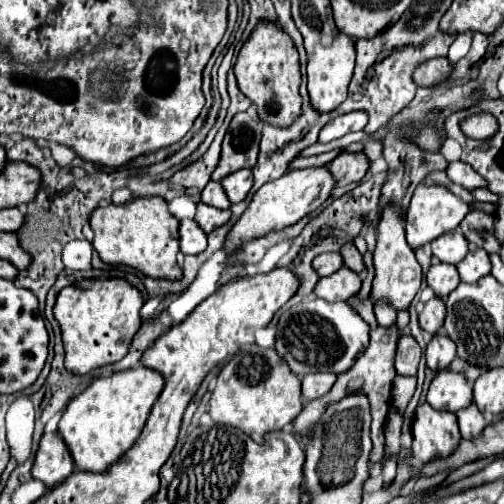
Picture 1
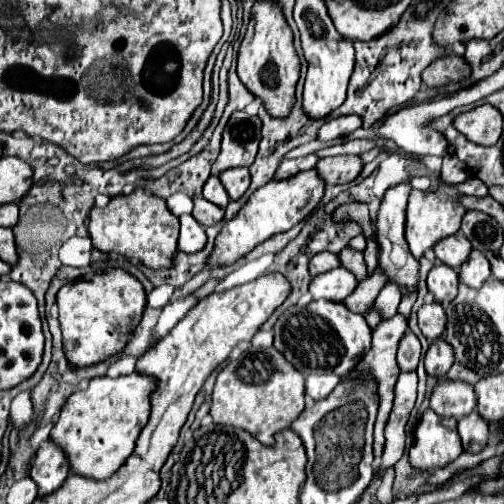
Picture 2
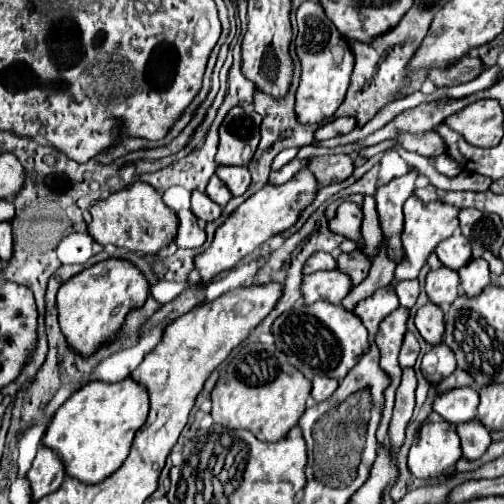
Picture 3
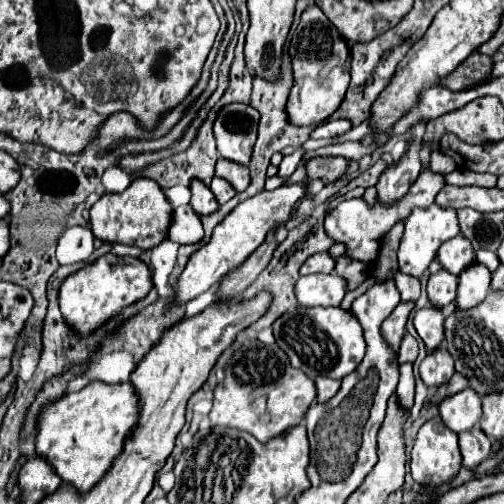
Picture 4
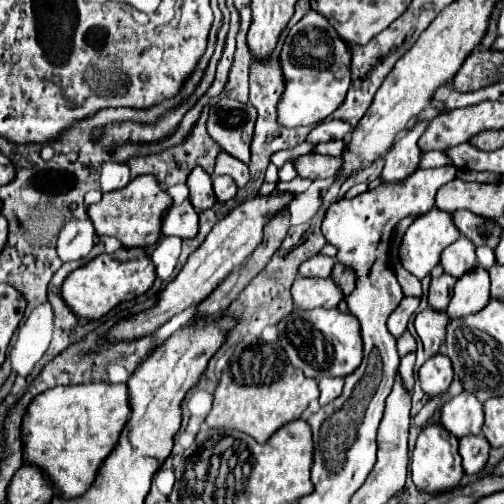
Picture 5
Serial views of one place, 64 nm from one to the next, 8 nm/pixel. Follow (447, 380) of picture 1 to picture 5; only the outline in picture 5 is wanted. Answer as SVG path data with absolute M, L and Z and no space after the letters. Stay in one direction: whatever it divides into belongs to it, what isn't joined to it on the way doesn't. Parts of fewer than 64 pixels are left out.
M462 392L442 408L442 424L454 436L478 436L484 426L484 410L476 396Z

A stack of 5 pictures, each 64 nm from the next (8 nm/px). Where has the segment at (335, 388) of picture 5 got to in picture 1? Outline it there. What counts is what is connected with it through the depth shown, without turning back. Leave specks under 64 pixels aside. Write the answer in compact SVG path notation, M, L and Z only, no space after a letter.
M318 372L318 374L306 374L302 380L302 394L310 400L316 400L320 396L326 396L328 390L334 386L336 374Z

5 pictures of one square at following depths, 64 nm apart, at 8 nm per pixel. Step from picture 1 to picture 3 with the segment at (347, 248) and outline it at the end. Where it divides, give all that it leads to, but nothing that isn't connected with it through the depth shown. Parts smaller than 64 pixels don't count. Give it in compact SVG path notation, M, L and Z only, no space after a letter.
M354 250L350 254L340 254L338 256L338 270L350 276L352 286L358 286L368 276L370 260L360 250Z

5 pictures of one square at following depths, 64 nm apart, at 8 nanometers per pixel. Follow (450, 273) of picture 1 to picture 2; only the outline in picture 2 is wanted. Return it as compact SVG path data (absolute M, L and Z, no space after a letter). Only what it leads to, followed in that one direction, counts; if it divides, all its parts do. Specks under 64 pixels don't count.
M446 264L434 266L428 272L428 290L432 292L434 300L442 306L448 306L458 292L458 272Z

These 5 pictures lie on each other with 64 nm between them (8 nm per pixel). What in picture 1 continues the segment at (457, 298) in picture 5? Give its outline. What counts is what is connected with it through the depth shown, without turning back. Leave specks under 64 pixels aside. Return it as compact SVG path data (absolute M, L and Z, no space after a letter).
M472 248L468 252L468 256L456 268L460 272L462 282L476 282L476 280L490 274L490 260L488 260L488 254L484 250Z

